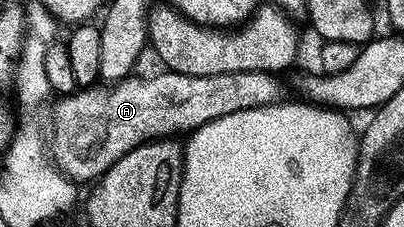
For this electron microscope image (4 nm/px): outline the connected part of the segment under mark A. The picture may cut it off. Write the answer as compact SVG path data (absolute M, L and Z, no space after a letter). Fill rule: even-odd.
M263 70L185 75L160 71L154 77L130 75L108 87L81 87L54 104L53 163L74 183L96 182L127 151L158 139L173 139L235 111L276 105L285 89L280 76ZM105 88L105 89L101 89ZM61 101L61 102L59 102Z

